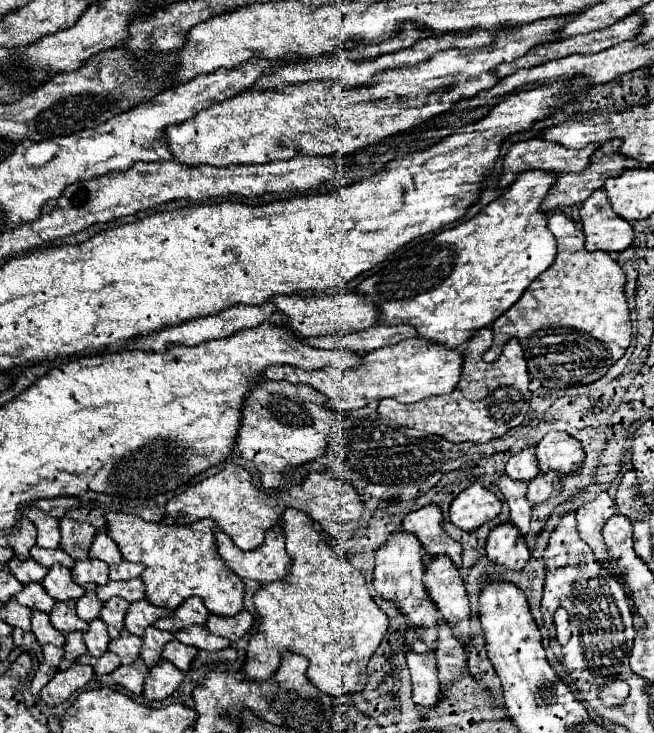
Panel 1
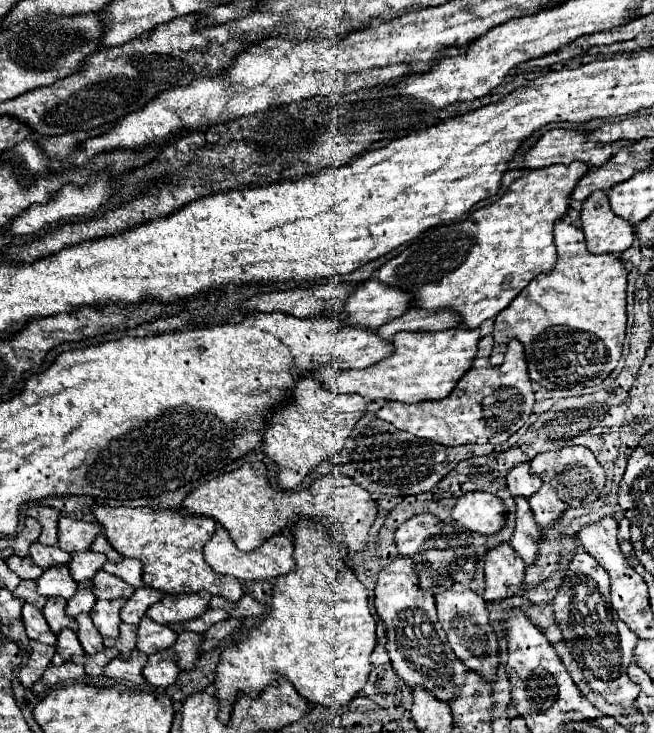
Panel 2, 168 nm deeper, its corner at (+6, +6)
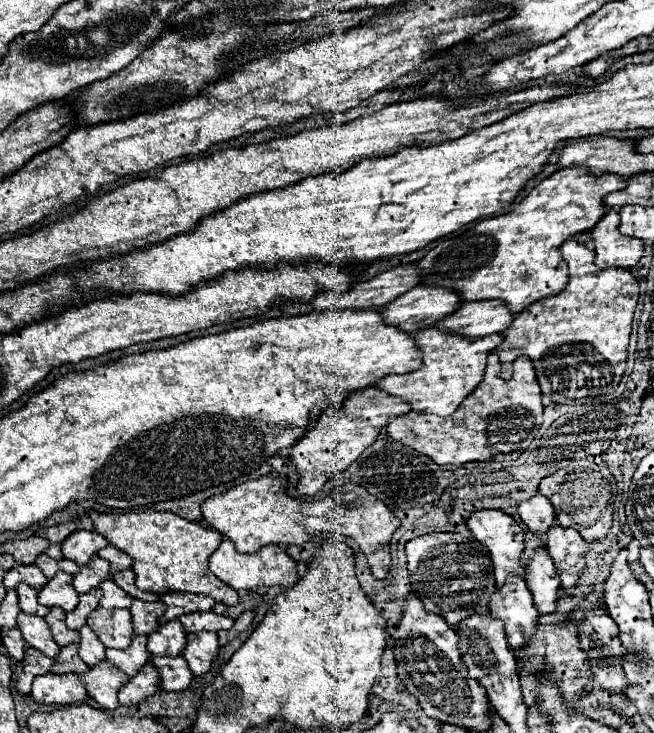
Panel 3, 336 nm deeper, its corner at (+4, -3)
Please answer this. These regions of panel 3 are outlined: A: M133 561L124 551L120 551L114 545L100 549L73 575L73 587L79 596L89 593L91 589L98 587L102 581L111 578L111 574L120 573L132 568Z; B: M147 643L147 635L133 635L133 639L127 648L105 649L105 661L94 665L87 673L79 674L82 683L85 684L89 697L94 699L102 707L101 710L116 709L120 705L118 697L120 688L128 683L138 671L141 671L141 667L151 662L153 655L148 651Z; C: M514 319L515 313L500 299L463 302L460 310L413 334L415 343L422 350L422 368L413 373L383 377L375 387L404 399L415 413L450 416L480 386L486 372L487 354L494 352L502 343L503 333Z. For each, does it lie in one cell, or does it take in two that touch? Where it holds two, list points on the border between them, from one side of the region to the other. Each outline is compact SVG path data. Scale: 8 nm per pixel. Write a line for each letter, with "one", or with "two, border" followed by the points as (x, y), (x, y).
A: two, border (97, 554), (109, 562), (111, 573)
B: two, border (106, 660), (115, 664), (131, 677)
C: two, border (432, 326), (470, 337), (485, 336), (493, 332), (502, 333)

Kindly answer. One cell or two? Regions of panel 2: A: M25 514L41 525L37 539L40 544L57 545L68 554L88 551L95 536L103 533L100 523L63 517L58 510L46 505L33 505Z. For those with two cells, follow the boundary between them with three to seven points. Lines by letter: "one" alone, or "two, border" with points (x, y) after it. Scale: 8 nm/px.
A: two, border (62, 516), (57, 521), (57, 544)

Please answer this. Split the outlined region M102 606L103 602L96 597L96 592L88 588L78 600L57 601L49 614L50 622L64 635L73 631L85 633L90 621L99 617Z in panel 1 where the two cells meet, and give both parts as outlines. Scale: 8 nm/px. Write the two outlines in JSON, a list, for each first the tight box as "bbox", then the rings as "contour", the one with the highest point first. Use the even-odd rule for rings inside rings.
[{"bbox":[76,588,103,623],"contour":[[[88,588],[86,594],[76,602],[76,613],[78,618],[90,623],[90,621],[99,617],[102,606],[103,602],[96,597],[96,592],[92,588]]]},{"bbox":[49,599,89,635],"contour":[[[73,599],[57,601],[52,612],[49,614],[50,622],[52,622],[54,628],[64,635],[73,631],[85,633],[89,629],[89,623],[77,616],[76,602],[77,600]]]}]

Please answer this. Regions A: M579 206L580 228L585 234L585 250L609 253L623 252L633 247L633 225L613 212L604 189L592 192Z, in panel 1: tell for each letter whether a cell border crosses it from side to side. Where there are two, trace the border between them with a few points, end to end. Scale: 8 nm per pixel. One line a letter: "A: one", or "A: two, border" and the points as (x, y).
A: one

